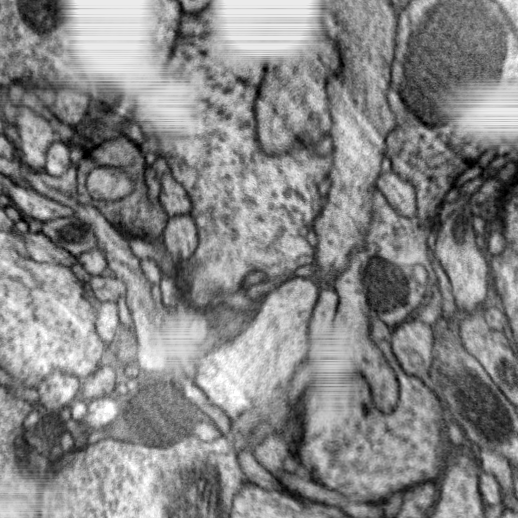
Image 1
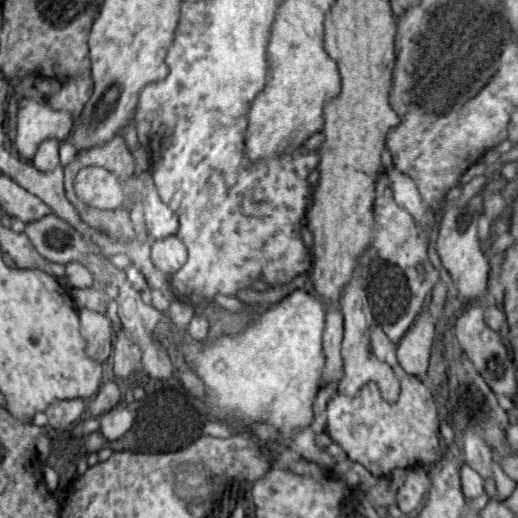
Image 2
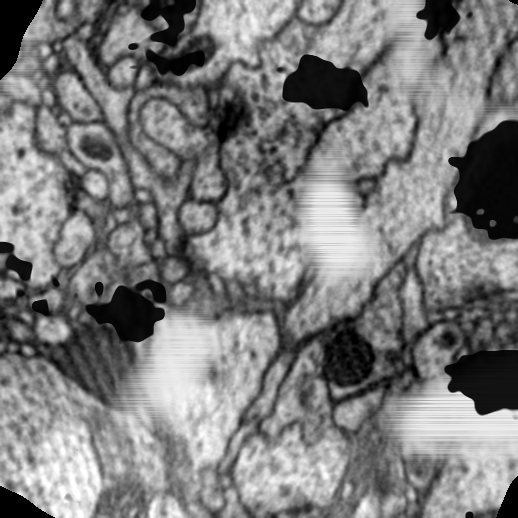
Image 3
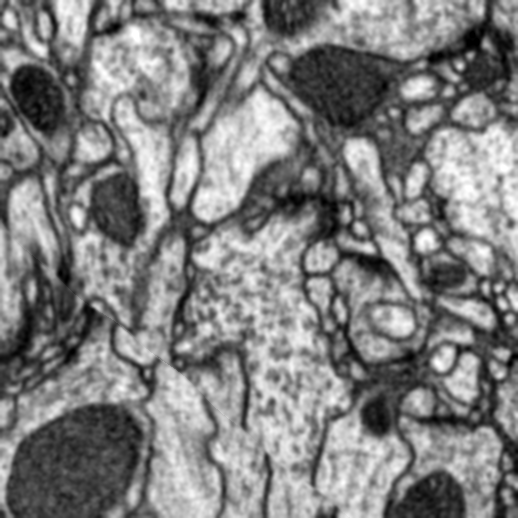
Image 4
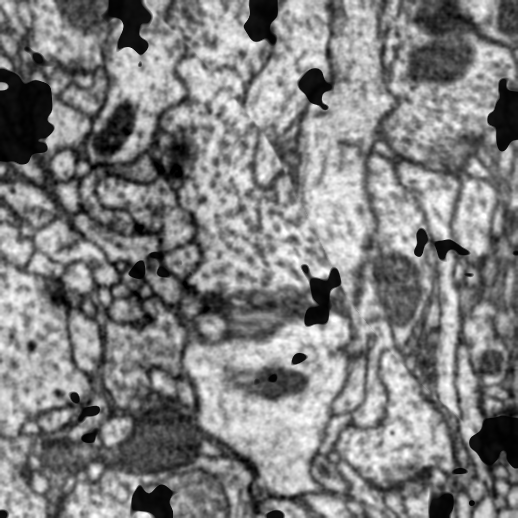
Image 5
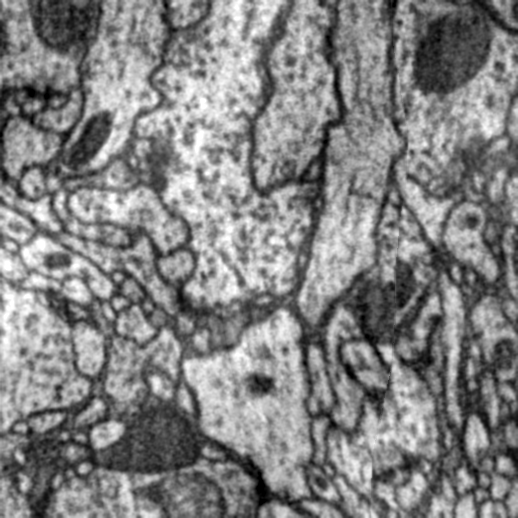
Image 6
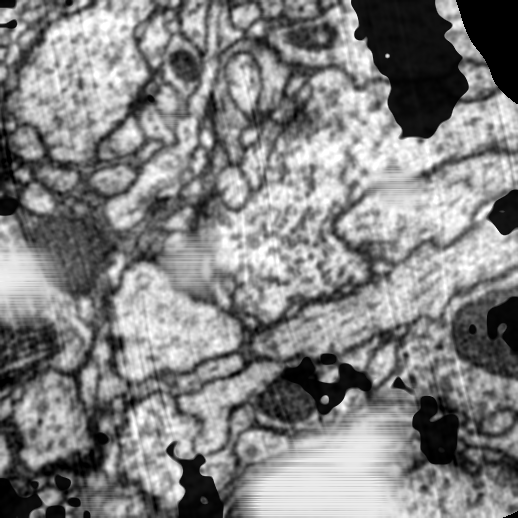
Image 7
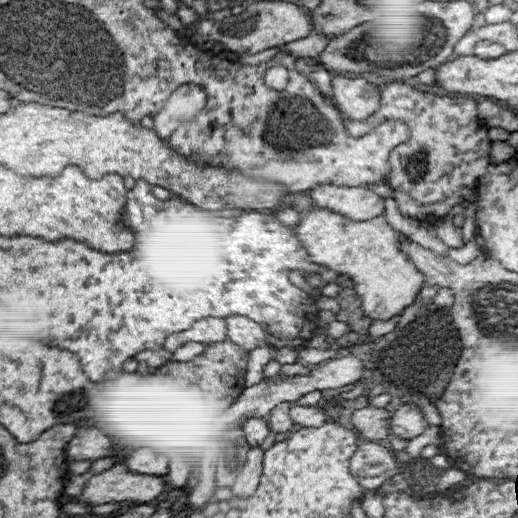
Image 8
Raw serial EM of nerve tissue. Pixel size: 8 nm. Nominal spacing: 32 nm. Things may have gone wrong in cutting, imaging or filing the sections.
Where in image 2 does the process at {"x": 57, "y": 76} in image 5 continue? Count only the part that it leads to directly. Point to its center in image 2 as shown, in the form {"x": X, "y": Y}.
{"x": 49, "y": 88}

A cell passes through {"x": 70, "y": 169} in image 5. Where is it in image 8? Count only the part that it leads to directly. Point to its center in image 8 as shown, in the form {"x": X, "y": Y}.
{"x": 146, "y": 461}

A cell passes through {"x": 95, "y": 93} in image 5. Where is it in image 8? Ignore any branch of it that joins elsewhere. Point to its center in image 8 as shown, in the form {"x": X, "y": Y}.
{"x": 89, "y": 443}

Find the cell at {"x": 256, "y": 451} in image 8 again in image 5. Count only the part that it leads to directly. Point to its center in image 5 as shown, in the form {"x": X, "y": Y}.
{"x": 19, "y": 251}

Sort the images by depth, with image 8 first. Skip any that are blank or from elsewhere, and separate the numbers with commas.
8, 4, 1, 7, 2, 3, 6, 5

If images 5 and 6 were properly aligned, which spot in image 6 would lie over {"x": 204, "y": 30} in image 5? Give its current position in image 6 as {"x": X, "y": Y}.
{"x": 201, "y": 62}

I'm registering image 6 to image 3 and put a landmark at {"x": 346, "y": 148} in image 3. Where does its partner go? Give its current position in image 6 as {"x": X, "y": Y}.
{"x": 284, "y": 140}

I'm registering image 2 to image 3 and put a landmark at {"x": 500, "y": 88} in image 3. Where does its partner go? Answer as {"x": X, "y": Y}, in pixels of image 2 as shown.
{"x": 402, "y": 3}

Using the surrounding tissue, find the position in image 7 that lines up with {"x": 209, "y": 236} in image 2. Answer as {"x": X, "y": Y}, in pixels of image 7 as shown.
{"x": 259, "y": 225}

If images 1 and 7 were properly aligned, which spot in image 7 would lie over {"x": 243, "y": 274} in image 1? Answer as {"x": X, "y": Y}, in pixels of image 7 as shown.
{"x": 227, "y": 269}

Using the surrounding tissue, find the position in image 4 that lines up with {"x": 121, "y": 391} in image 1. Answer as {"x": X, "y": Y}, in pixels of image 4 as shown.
{"x": 394, "y": 110}

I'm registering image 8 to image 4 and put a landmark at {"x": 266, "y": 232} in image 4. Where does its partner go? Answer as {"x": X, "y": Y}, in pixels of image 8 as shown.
{"x": 280, "y": 286}

